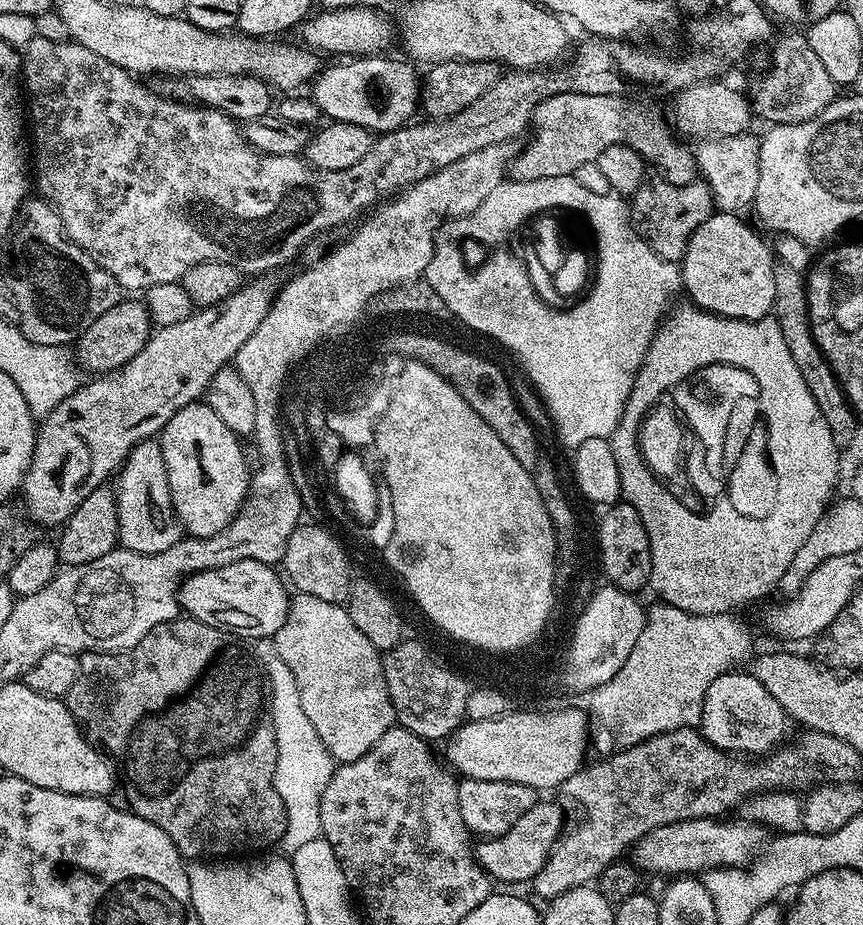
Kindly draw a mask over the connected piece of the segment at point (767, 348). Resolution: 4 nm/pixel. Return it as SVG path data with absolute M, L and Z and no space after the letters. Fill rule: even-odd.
M691 302L683 303L680 305L677 303L667 319L657 328L652 345L648 347L646 358L630 390L630 398L626 402L622 418L612 431L610 439L614 450L614 462L618 462L621 497L630 506L634 506L634 510L638 510L638 518L642 518L642 526L646 526L646 538L650 538L651 591L656 591L660 595L657 597L663 603L678 606L678 610L686 610L690 614L735 613L740 610L736 608L746 607L751 600L762 599L771 588L775 589L779 585L782 574L786 574L786 566L790 566L790 562L794 562L794 554L798 554L798 546L806 542L827 506L784 510L786 504L782 498L784 496L790 498L790 484L780 482L779 505L764 517L764 523L747 525L746 522L739 520L738 512L732 512L728 508L720 510L717 506L710 517L691 516L686 511L685 504L676 504L676 500L668 500L668 492L660 492L660 488L652 484L652 476L644 472L644 464L640 464L640 458L636 454L636 439L634 439L639 420L650 410L652 399L655 399L656 393L660 392L661 388L667 388L668 384L672 384L672 380L680 380L684 372L694 374L694 369L700 368L700 364L708 364L708 360L728 360L751 369L751 374L759 377L767 404L776 404L776 400L780 400L780 396L776 396L780 388L788 388L788 392L792 392L792 388L800 388L800 396L804 396L800 404L804 404L804 412L812 412L812 404L808 404L810 390L807 389L807 384L800 384L802 376L790 356L789 347L783 341L778 322L771 315L764 316L760 320L735 320L716 316L713 312L705 312L703 308L697 308Z

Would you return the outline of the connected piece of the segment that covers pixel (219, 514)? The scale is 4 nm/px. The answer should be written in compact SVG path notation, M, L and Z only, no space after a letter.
M197 402L178 410L166 422L158 439L166 462L170 498L181 529L189 536L218 534L238 514L248 495L250 471L244 461L241 437L208 404Z

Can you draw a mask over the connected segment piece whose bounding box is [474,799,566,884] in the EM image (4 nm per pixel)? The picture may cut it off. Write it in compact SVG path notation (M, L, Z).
M541 799L518 818L508 833L481 839L475 845L476 861L484 867L493 881L500 883L501 880L504 884L520 884L523 880L524 883L530 882L538 874L538 870L542 870L548 853L552 851L560 839L560 833L566 827L566 815L563 812L565 809L557 804Z

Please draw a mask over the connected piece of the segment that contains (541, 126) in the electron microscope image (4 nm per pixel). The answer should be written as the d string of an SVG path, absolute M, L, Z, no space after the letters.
M554 94L534 110L531 132L528 145L525 148L523 145L512 161L511 179L537 180L570 176L578 170L578 166L595 162L607 147L624 144L637 151L649 165L657 164L664 171L661 172L663 179L674 186L695 184L698 180L693 149L688 149L684 145L687 143L678 138L673 125L668 125L654 109L627 100L624 94Z

